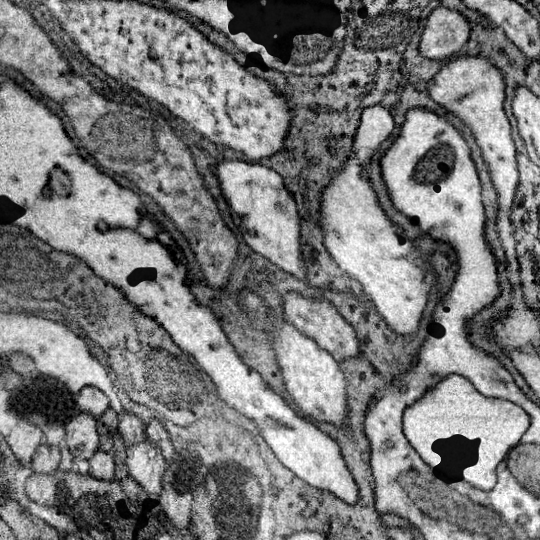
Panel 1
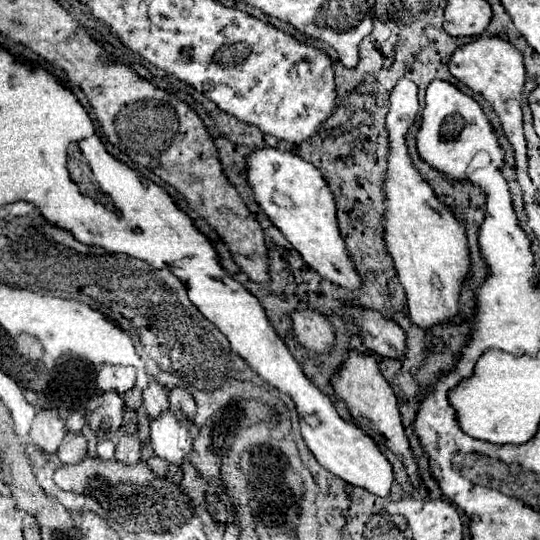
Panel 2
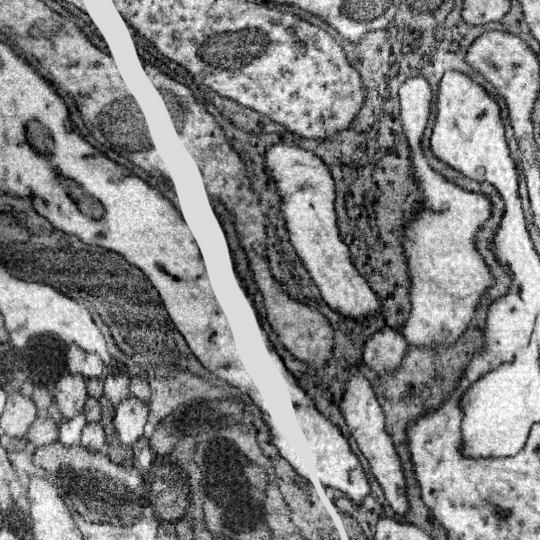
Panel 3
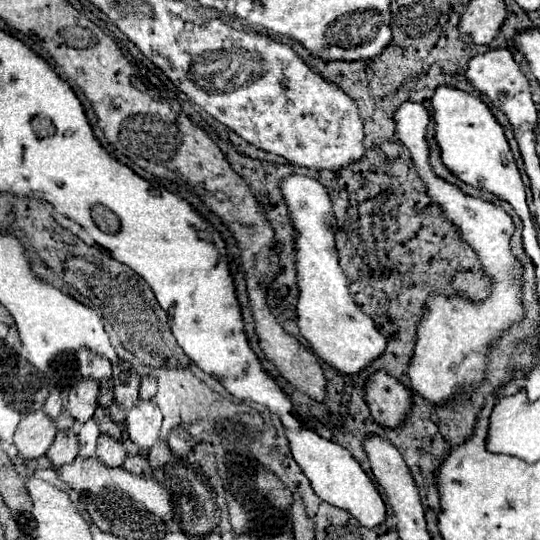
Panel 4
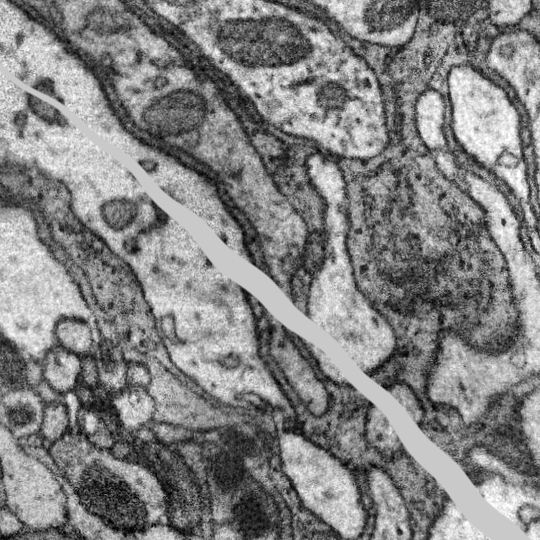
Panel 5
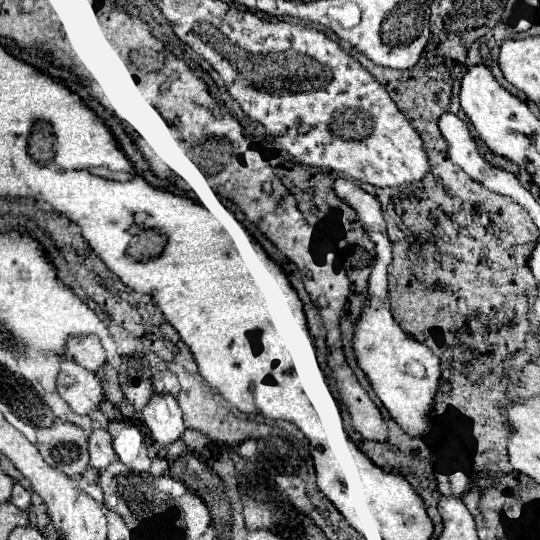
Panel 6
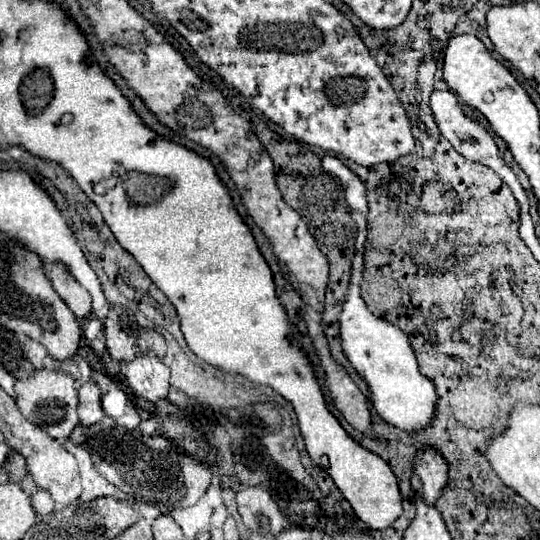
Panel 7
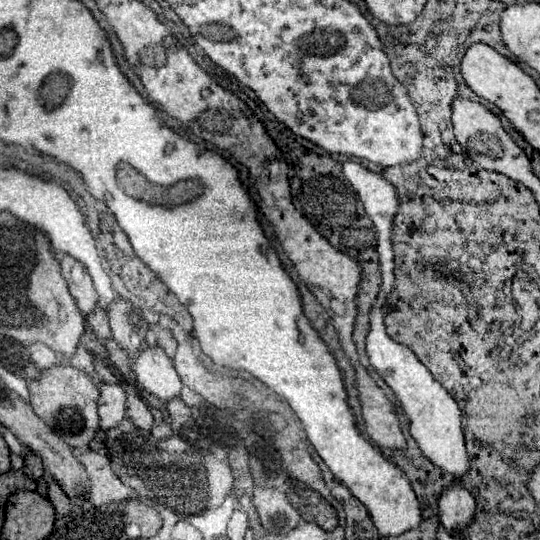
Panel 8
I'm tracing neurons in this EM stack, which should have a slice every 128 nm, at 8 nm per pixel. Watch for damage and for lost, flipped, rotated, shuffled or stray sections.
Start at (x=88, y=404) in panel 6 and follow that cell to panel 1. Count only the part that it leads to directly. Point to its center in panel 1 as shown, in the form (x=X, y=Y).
(x=82, y=431)

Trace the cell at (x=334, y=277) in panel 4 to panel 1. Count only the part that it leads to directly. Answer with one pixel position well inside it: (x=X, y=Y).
(x=272, y=222)

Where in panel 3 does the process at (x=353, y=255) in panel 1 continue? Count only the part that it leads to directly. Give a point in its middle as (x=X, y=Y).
(x=448, y=275)

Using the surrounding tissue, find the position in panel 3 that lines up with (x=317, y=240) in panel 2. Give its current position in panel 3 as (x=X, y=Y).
(x=307, y=231)

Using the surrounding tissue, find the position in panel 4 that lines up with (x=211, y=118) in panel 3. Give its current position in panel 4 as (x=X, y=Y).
(x=202, y=145)

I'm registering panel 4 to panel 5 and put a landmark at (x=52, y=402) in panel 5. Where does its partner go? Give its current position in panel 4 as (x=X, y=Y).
(x=69, y=417)

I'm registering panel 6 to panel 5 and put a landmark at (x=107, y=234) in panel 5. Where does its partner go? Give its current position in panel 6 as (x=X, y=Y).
(x=120, y=275)

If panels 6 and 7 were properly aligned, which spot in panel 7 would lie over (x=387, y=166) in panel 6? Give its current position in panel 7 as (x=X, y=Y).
(x=360, y=142)

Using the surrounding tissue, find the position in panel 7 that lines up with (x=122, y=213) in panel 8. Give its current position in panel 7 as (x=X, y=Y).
(x=111, y=202)

